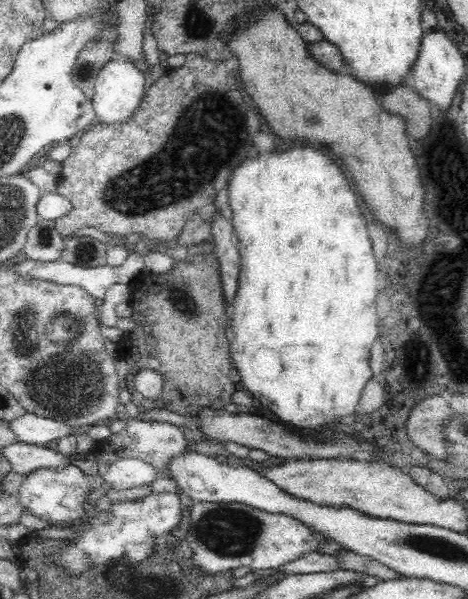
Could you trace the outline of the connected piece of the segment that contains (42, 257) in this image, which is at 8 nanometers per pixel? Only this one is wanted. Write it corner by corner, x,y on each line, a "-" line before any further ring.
40,219
29,229
23,252
32,261
55,262
62,256
64,246
55,221

